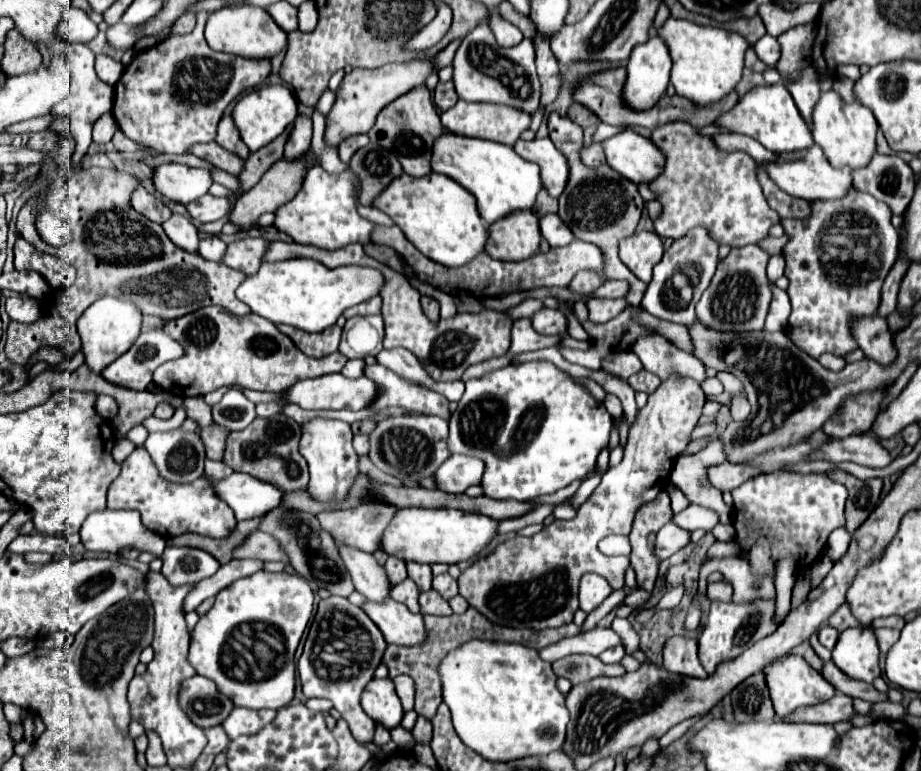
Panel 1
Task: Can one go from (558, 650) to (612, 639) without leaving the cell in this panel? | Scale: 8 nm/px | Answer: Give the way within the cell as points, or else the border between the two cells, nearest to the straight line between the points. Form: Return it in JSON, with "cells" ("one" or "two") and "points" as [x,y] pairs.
{"cells":"one","points":[[585,645]]}

